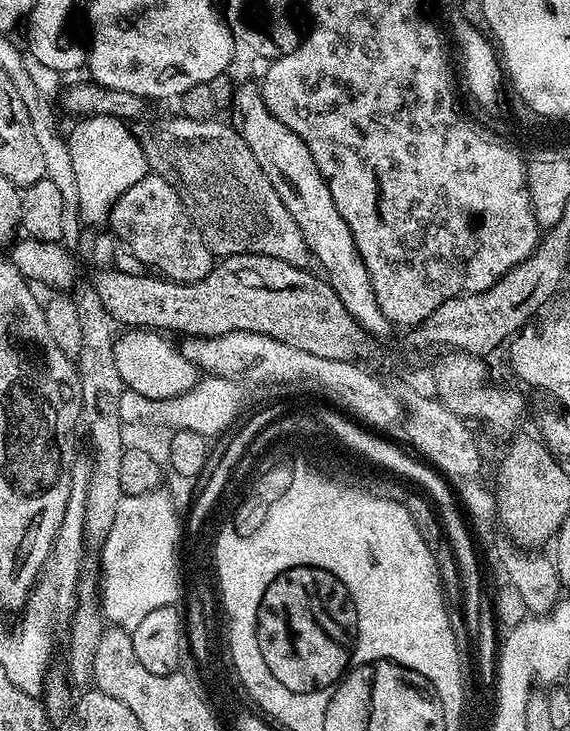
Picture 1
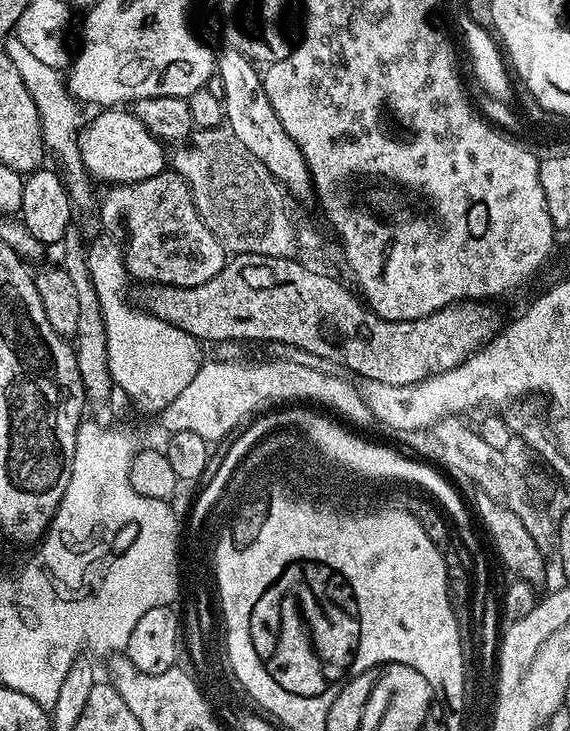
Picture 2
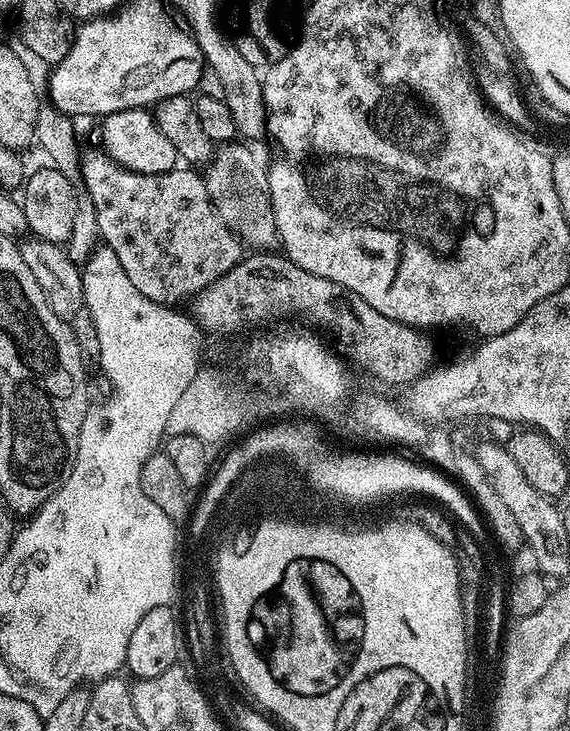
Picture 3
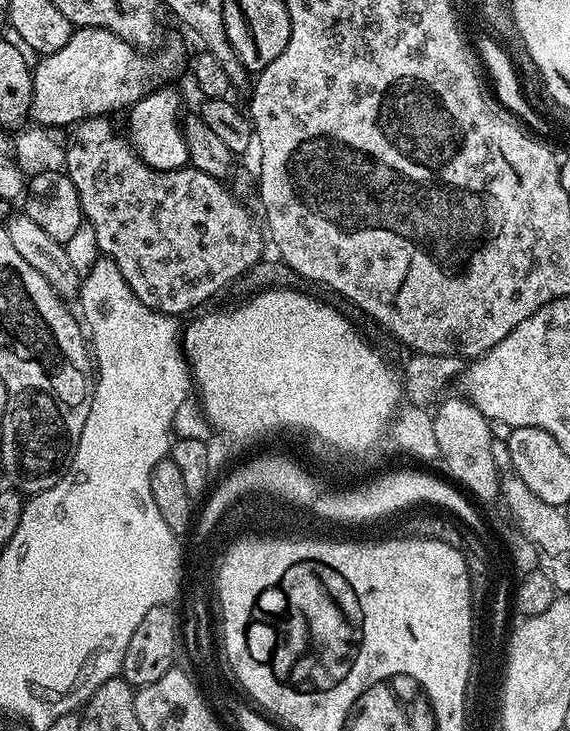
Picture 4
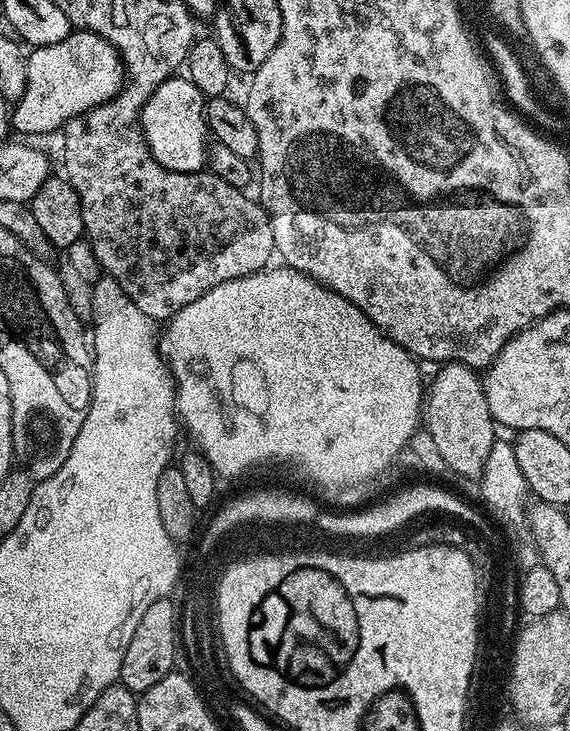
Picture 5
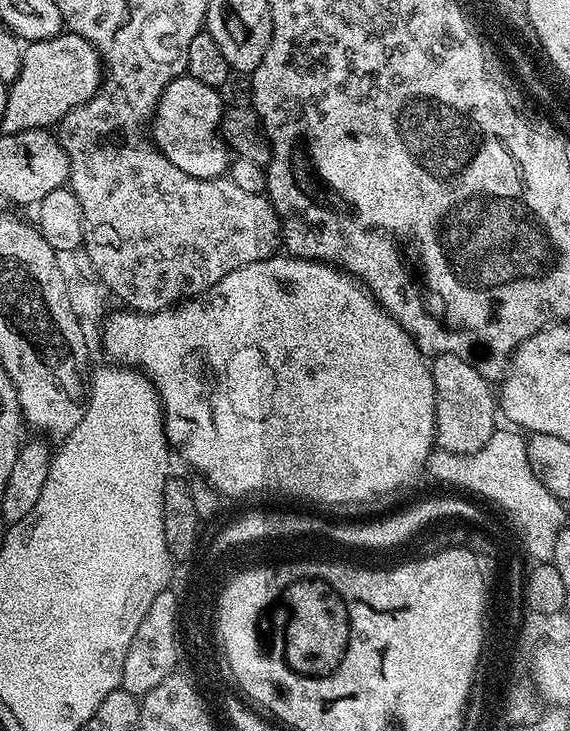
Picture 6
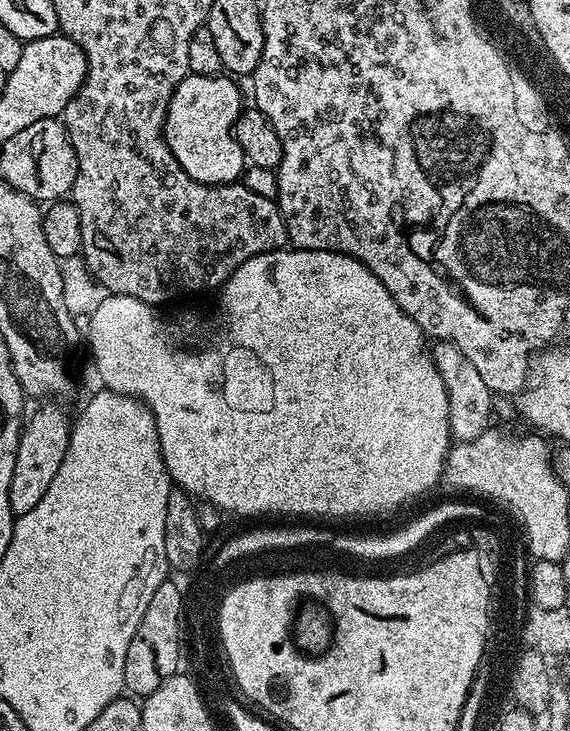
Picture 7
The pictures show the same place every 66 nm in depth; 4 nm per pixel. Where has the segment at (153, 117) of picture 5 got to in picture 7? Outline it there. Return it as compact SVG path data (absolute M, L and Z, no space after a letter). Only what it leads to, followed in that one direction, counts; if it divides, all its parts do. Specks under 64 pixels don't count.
M189 75L174 90L164 119L164 140L170 146L176 161L203 184L235 184L244 175L246 161L242 146L232 133L242 111L240 88L231 75Z

